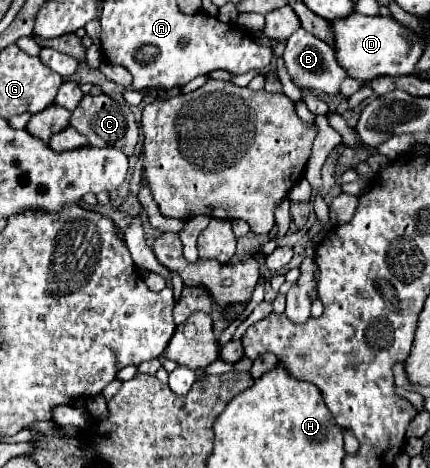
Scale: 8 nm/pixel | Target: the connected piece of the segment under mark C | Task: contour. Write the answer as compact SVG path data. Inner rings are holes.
M85 95L81 105L71 115L71 127L75 127L81 135L85 135L91 147L115 147L115 149L121 149L127 157L133 155L133 149L139 137L139 129L131 109L127 105L115 103L107 95L97 95L97 97Z

